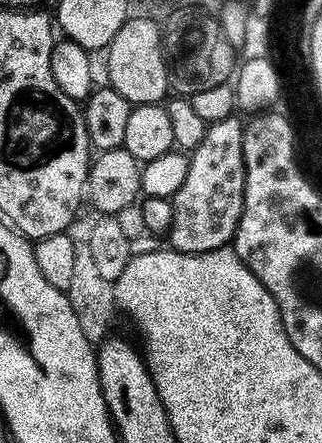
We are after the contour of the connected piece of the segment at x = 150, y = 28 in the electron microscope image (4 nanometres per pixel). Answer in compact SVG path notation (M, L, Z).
M149 17L128 18L120 31L117 31L113 43L107 46L105 56L110 88L125 96L132 105L160 104L168 96L170 85L159 23L156 24Z

